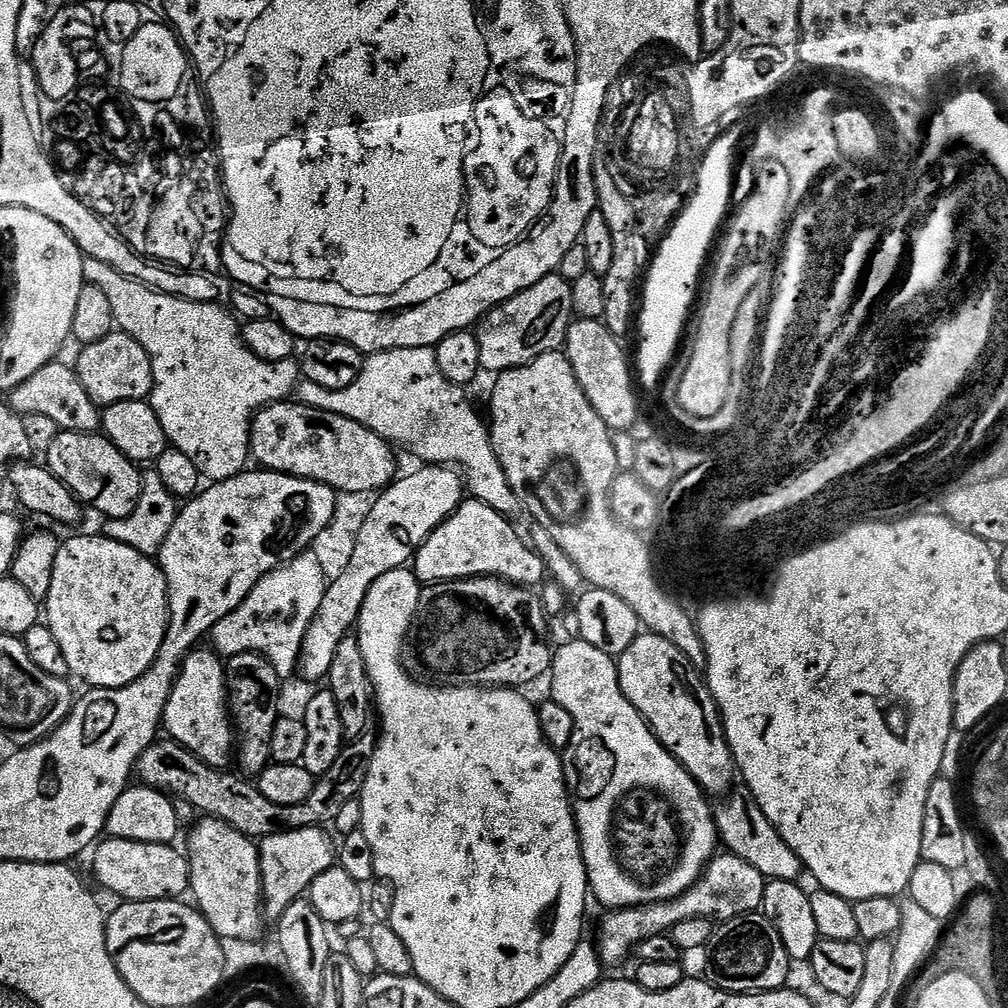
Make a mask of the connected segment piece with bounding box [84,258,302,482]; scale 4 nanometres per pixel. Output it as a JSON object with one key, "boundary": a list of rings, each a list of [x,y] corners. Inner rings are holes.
{"boundary":[[[91,258],[85,259],[84,279],[87,283],[98,286],[102,294],[106,294],[110,310],[114,310],[116,328],[127,336],[137,337],[152,359],[153,385],[150,403],[158,414],[158,422],[162,422],[162,430],[169,445],[186,454],[186,458],[190,458],[190,462],[198,466],[205,481],[229,480],[231,476],[245,471],[250,464],[248,435],[252,429],[252,420],[260,409],[287,401],[295,393],[296,385],[302,379],[299,363],[295,359],[273,364],[259,360],[244,345],[242,328],[237,317],[230,314],[227,307],[219,308],[219,303],[186,300],[183,296],[157,292],[155,287],[122,275],[111,264]]]}

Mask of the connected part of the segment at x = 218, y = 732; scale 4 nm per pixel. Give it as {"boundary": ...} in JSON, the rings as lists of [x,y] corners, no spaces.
{"boundary":[[[208,646],[197,647],[185,656],[184,667],[168,695],[162,721],[165,731],[168,730],[167,735],[177,744],[221,770],[231,763],[234,756],[234,725],[226,707],[228,682],[224,679],[225,667],[225,661]]]}

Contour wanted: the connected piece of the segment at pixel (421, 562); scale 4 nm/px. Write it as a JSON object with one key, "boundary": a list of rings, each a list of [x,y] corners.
{"boundary":[[[465,499],[456,513],[445,520],[442,526],[434,529],[416,551],[414,571],[417,580],[421,585],[427,586],[441,580],[494,576],[507,580],[510,584],[539,585],[546,576],[544,562],[531,543],[516,533],[512,524],[515,523],[509,517],[498,514],[481,500]]]}

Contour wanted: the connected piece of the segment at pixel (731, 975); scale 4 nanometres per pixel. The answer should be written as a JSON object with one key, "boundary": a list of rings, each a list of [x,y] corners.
{"boundary":[[[762,914],[725,920],[712,933],[706,949],[707,979],[724,992],[773,992],[785,987],[789,967],[788,951],[778,930]]]}

